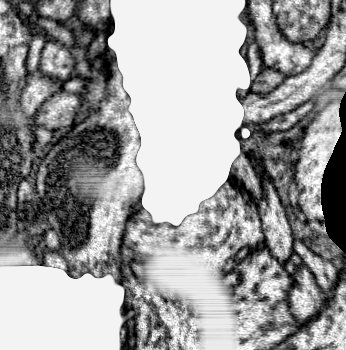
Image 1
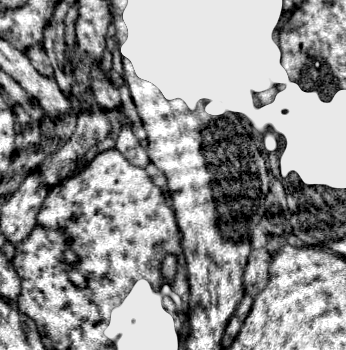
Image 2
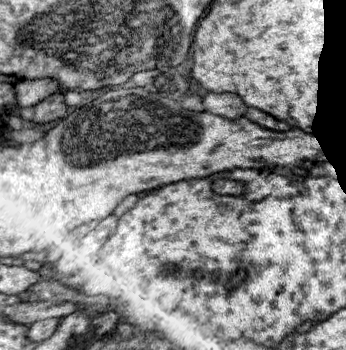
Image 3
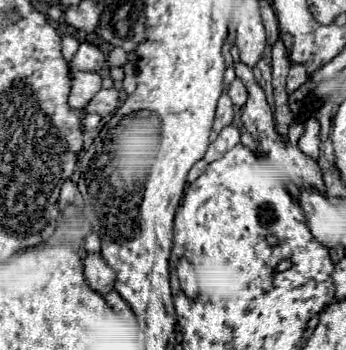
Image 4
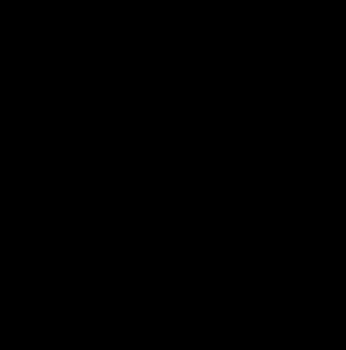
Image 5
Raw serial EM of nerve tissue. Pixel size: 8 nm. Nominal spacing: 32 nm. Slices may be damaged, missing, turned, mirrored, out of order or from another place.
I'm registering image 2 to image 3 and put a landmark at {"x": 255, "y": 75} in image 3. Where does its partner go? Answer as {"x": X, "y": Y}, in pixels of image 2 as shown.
{"x": 285, "y": 303}

